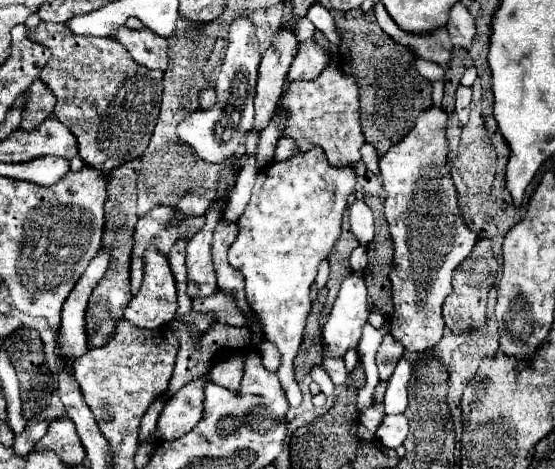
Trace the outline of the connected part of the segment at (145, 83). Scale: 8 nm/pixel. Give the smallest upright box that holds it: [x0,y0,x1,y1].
[30,23,162,171]

